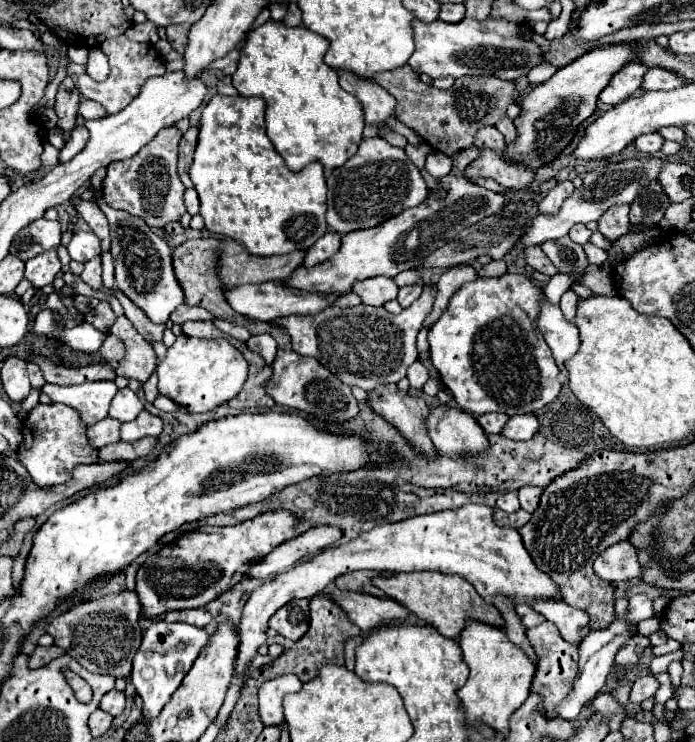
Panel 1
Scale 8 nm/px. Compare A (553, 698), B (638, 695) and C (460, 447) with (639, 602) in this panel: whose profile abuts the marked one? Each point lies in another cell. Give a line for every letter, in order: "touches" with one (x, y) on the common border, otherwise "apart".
A: touches (571, 683)
B: apart
C: apart

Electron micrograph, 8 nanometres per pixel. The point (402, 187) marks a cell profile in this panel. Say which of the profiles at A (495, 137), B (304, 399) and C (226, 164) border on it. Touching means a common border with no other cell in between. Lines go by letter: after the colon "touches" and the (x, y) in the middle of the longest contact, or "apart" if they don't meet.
A: apart
B: apart
C: touches (326, 203)

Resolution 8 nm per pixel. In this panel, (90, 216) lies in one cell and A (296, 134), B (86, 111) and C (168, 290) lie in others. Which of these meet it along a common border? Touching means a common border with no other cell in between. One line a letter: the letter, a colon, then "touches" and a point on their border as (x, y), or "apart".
A: apart
B: apart
C: touches (107, 222)

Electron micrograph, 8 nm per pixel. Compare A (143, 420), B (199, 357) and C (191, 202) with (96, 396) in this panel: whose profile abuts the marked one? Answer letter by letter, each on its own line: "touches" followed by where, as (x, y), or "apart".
A: apart
B: apart
C: apart

